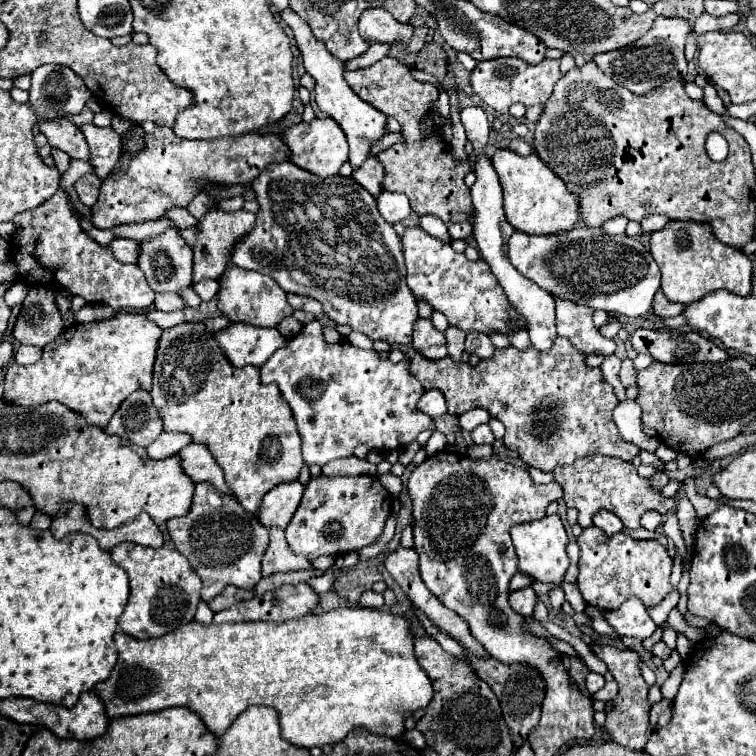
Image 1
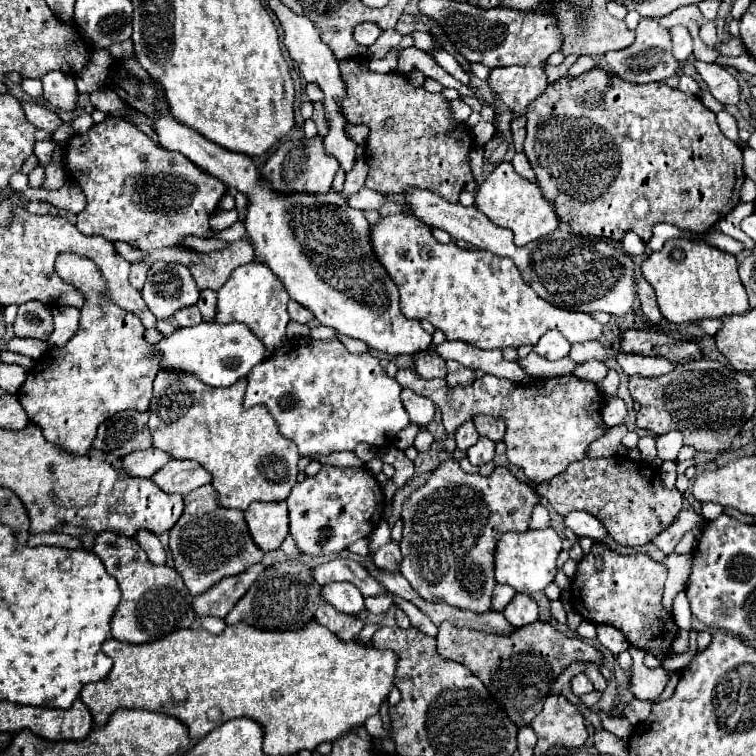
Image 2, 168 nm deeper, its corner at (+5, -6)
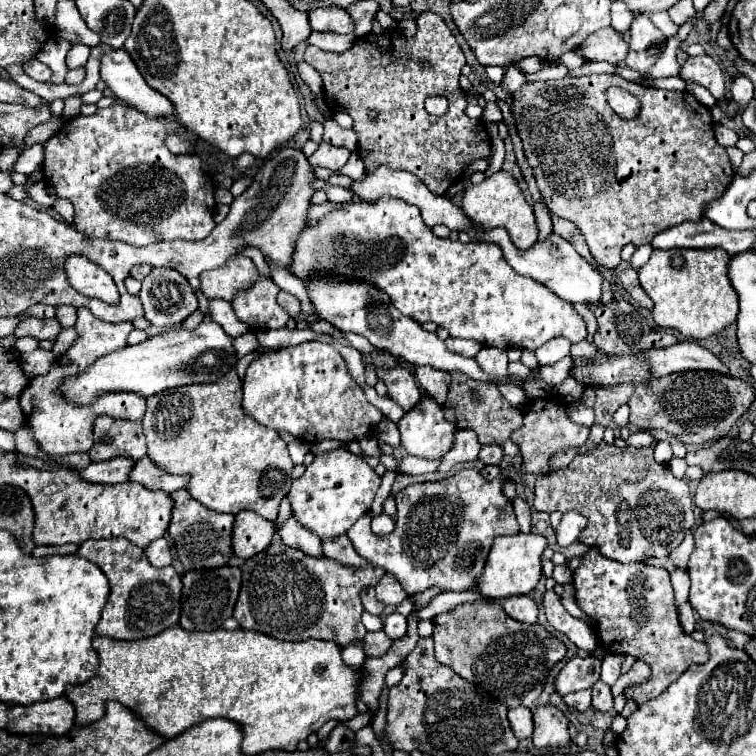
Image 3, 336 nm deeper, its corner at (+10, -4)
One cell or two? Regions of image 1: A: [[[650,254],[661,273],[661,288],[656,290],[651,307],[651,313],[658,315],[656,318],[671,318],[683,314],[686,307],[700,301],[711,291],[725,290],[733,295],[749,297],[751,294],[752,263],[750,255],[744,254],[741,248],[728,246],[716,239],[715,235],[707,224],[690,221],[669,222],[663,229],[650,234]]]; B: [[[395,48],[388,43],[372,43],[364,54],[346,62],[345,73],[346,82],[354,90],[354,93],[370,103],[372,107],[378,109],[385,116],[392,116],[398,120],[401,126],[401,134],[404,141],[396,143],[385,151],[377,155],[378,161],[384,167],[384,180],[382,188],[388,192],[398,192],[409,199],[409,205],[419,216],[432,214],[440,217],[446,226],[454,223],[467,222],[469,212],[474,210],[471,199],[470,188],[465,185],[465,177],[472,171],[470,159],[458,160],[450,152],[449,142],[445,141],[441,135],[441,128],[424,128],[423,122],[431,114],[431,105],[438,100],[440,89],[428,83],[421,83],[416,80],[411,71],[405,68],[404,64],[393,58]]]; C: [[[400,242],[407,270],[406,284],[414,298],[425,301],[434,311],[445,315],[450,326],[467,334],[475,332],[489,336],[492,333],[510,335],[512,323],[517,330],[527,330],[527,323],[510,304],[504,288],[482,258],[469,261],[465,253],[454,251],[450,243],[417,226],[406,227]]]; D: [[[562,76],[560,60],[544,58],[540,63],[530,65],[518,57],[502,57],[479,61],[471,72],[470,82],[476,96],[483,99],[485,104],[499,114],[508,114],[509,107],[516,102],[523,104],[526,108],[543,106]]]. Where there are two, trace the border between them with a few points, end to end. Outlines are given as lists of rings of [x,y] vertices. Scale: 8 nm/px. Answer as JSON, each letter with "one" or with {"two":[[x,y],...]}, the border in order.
{"A":{"two":[[661,288],[668,299],[673,302],[679,302],[685,307]]},"B":{"two":[[391,55],[383,56],[369,66],[345,70]]},"C":"one","D":"one"}

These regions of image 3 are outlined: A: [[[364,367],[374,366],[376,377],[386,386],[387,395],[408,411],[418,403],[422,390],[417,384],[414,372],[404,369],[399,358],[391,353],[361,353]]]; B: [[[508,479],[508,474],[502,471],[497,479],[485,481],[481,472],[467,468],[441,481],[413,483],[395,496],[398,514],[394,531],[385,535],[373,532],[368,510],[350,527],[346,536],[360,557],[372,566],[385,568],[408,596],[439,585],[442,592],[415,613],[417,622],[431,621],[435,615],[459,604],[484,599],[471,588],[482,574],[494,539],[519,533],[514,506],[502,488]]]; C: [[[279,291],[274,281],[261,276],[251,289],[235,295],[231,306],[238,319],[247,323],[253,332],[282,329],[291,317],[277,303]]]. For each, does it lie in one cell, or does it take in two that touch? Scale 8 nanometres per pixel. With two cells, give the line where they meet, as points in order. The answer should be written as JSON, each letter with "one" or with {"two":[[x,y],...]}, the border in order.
{"A":"one","B":{"two":[[470,590],[444,590],[442,592]]},"C":"one"}

